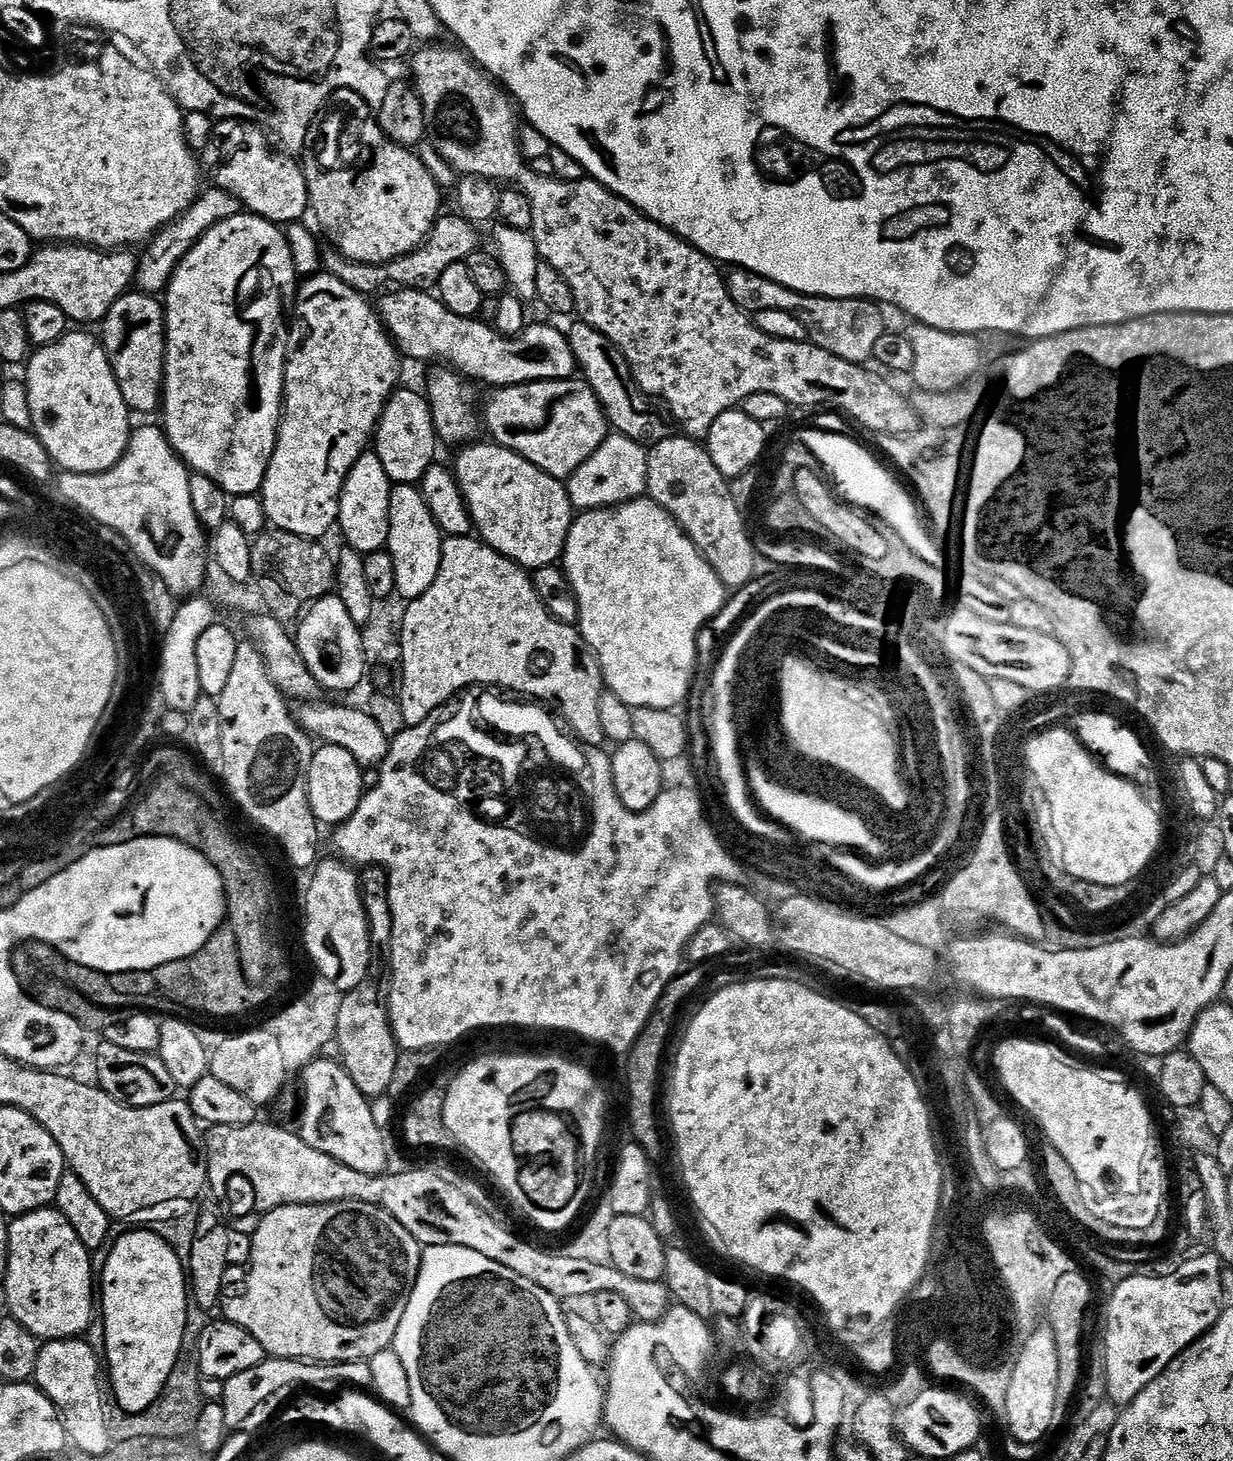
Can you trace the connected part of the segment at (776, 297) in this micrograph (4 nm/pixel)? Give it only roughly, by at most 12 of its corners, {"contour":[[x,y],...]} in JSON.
{"contour":[[745,268],[726,279],[743,312],[786,310],[851,364],[885,334],[877,301],[807,296]]}

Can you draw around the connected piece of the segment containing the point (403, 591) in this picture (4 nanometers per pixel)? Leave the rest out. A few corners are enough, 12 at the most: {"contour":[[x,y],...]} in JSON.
{"contour":[[419,487],[390,494],[396,596],[438,578],[445,537]]}

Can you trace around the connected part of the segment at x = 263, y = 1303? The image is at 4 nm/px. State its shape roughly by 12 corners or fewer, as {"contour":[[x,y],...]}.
{"contour":[[362,1201],[283,1205],[223,1301],[277,1360],[389,1351],[422,1246]]}

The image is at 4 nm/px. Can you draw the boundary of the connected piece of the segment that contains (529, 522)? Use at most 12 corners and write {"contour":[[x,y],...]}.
{"contour":[[495,442],[454,463],[479,539],[525,570],[563,557],[567,487]]}

